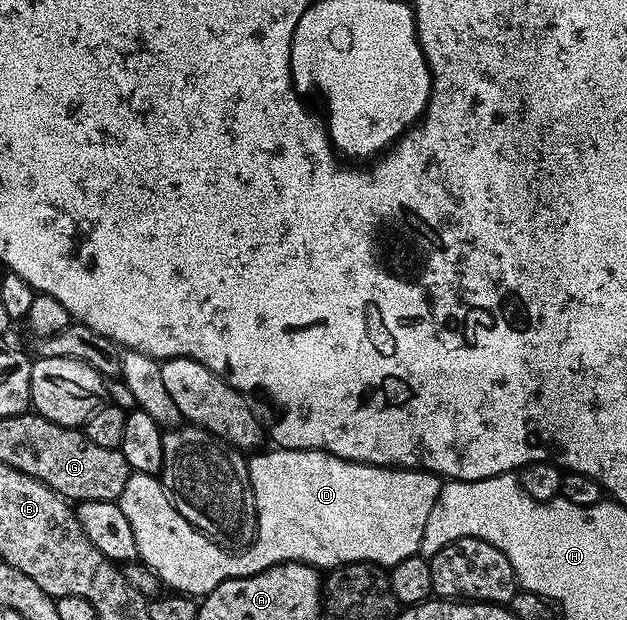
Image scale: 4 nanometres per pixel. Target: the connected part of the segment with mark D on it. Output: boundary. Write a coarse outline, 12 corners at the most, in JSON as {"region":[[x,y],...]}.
{"region":[[327,451],[255,452],[248,551],[155,475],[118,500],[136,554],[193,597],[279,563],[390,569],[441,476]]}

